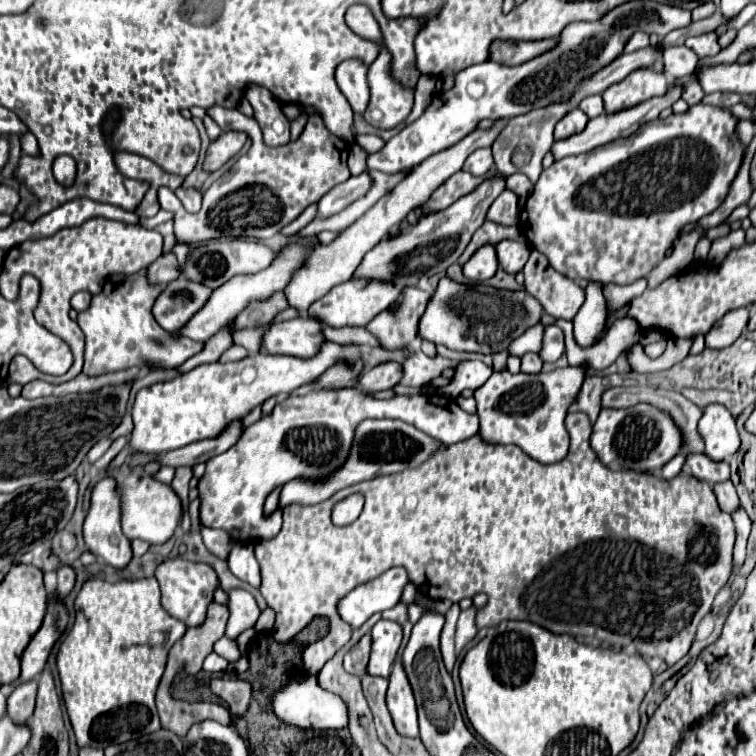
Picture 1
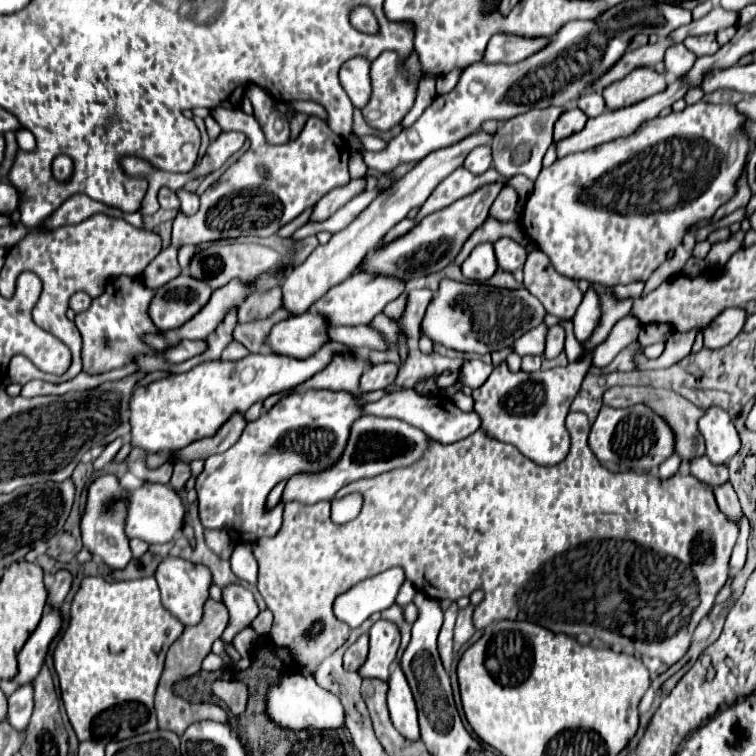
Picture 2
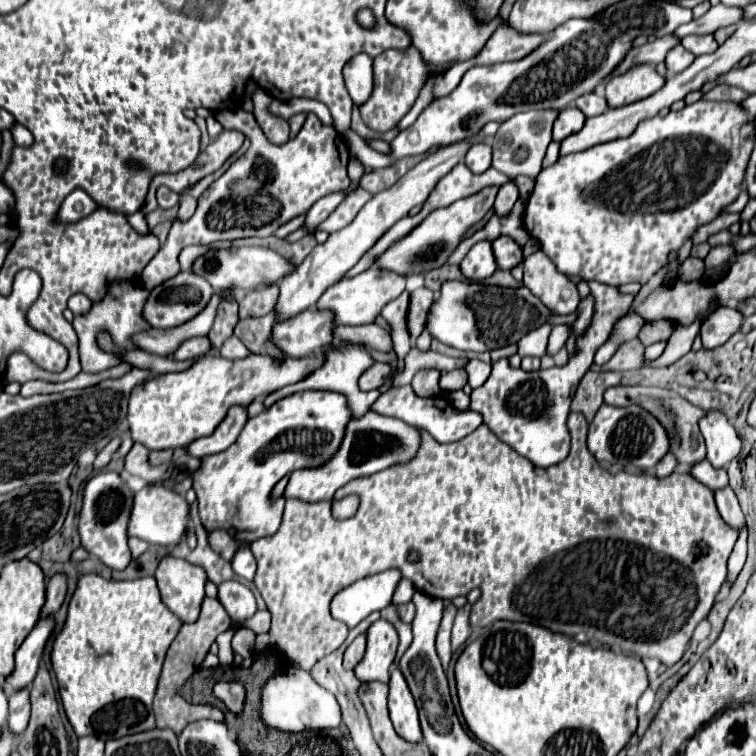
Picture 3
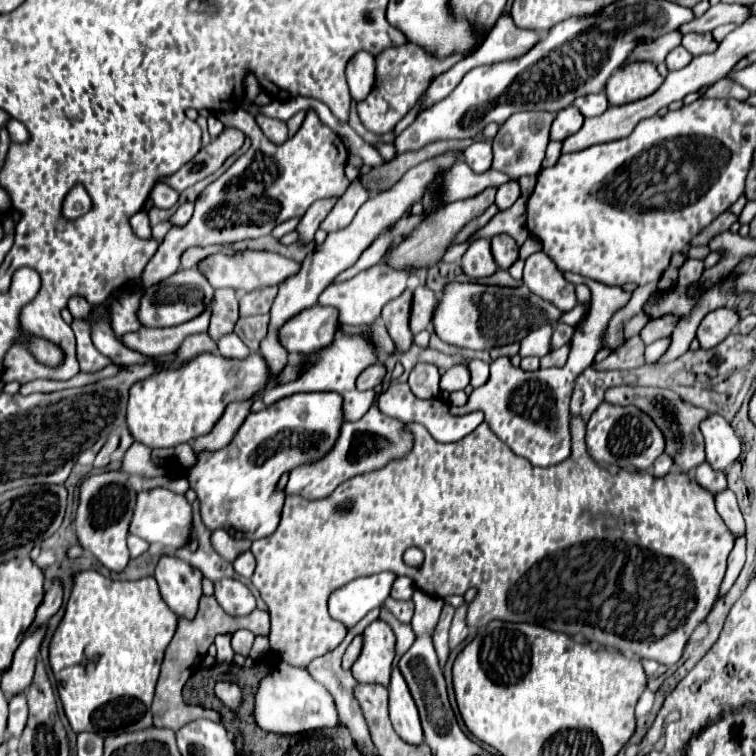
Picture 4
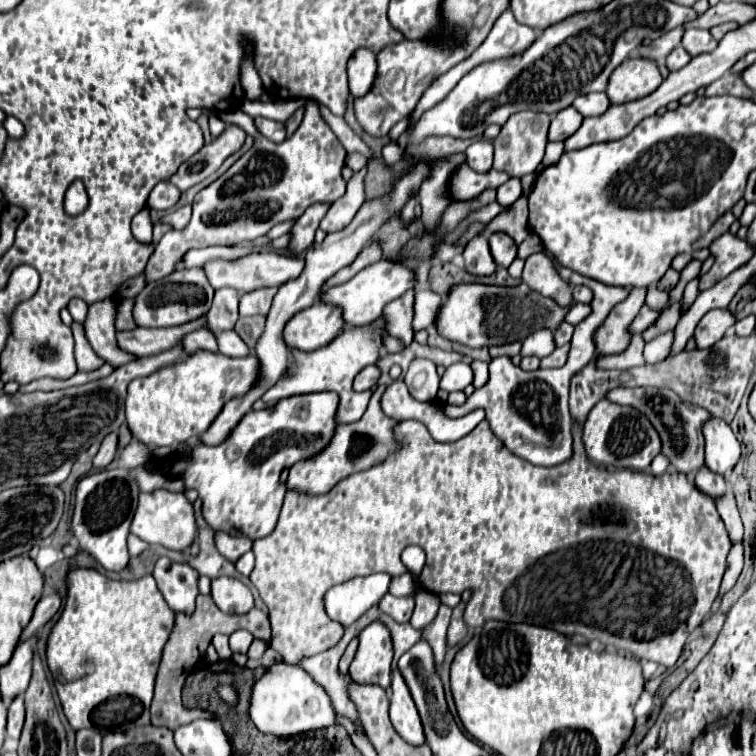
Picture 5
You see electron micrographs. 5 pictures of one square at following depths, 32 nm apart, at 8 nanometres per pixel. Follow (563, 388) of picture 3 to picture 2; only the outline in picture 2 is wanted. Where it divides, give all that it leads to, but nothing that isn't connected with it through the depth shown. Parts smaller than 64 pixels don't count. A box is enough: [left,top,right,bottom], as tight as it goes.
[472,284,632,466]

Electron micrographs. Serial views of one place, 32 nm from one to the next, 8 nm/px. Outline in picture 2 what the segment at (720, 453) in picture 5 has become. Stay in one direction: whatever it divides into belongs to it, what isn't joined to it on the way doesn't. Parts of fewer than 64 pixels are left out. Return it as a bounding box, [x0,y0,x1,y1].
[698,406,740,464]

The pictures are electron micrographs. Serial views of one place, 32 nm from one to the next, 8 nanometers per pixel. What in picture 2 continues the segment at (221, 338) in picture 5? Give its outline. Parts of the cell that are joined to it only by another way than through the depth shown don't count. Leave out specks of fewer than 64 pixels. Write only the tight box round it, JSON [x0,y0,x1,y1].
[222,340,250,360]

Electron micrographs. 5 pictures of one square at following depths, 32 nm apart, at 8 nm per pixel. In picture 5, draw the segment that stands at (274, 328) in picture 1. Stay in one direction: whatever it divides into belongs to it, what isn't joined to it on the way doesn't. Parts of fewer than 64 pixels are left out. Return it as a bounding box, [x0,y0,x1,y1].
[284,302,344,352]

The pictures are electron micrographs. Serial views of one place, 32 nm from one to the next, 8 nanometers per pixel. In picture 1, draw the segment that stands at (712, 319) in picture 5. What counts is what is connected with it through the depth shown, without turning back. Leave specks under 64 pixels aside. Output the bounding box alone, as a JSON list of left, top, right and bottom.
[706,308,748,348]

